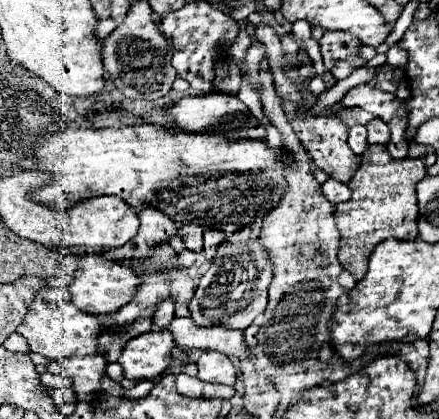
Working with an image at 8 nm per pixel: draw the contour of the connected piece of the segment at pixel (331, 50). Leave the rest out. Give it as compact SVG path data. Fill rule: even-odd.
M325 32L319 40L319 46L325 68L331 68L335 60L348 60L355 68L361 68L365 64L365 60L357 58L357 48L361 46L361 42L351 34Z

